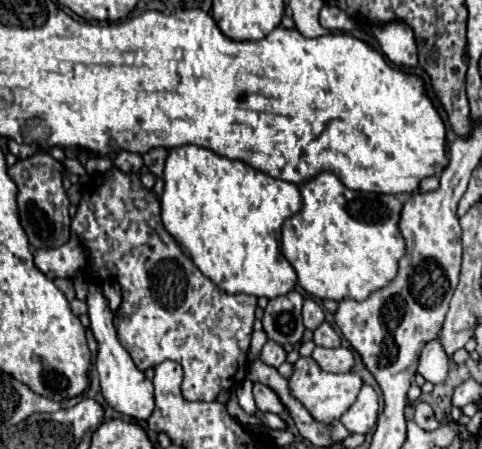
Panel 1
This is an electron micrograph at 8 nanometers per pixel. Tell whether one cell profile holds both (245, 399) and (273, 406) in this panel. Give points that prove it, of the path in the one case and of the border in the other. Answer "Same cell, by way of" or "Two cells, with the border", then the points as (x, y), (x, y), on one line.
Two cells, with the border (253, 382), (252, 393), (258, 411), (260, 412), (260, 415)

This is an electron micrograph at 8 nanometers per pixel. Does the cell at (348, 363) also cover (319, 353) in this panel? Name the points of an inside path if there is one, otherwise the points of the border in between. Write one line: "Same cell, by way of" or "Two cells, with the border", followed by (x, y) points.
Same cell, by way of (335, 366)

